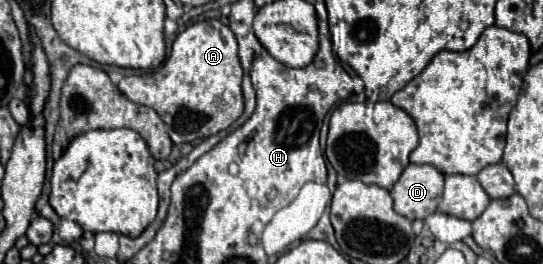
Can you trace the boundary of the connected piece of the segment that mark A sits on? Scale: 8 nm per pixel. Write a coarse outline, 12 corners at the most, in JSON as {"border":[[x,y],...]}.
{"border":[[218,19],[178,33],[122,95],[194,143],[244,111],[238,43]]}

